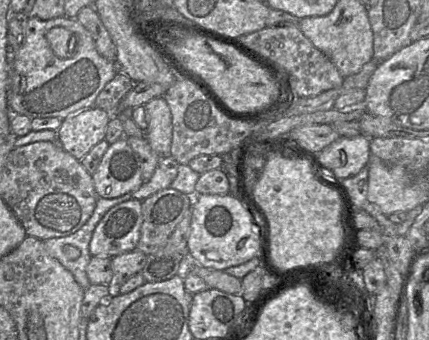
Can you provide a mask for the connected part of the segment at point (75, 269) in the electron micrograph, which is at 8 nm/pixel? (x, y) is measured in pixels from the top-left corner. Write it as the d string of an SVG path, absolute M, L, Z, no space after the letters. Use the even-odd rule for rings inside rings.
M131 194L113 199L98 197L91 217L79 230L66 237L43 241L49 255L59 261L73 275L84 291L91 285L86 268L92 258L89 244L96 225L110 208L131 198Z

